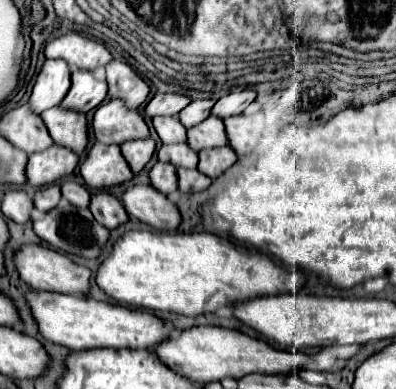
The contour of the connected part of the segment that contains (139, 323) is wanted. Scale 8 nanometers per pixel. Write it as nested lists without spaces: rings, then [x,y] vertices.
[[[25,291],[31,315],[37,321],[41,335],[57,345],[63,345],[71,351],[79,349],[97,349],[97,347],[129,347],[129,349],[149,349],[157,339],[165,339],[169,329],[165,321],[143,311],[133,311],[121,305],[111,305],[103,301],[93,301],[83,295],[65,295],[49,291]]]

